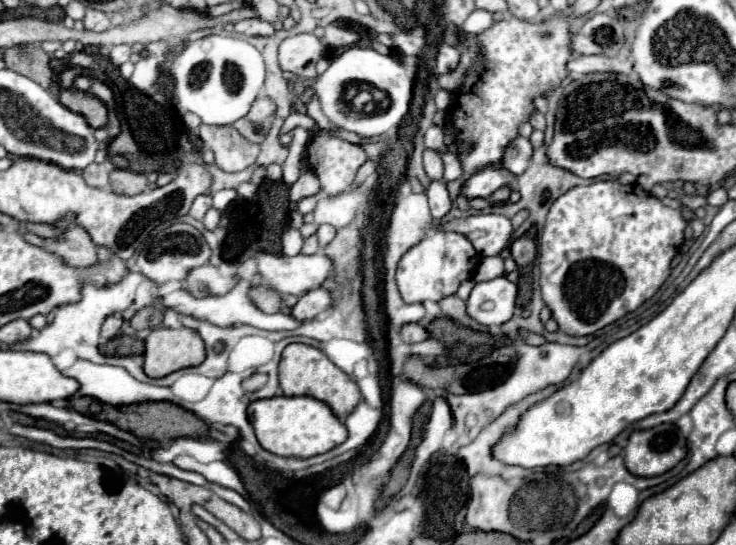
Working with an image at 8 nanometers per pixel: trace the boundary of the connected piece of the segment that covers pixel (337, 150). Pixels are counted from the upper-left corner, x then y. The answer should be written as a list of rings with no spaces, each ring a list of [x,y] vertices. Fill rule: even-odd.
[[[325,131],[311,133],[311,143],[307,145],[307,163],[319,177],[321,187],[329,197],[349,189],[357,169],[365,161],[367,155],[359,145],[331,137]]]

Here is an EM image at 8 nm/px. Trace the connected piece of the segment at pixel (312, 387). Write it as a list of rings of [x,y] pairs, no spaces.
[[[291,343],[285,347],[279,363],[279,383],[283,395],[311,395],[323,403],[327,403],[337,417],[343,417],[353,411],[353,407],[361,401],[361,393],[357,383],[343,373],[335,363],[327,359],[327,355],[311,345]]]

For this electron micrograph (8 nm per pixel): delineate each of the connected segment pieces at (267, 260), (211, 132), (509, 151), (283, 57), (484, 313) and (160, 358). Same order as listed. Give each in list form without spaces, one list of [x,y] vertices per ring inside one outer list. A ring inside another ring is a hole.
[[[261,253],[257,259],[257,271],[263,275],[263,281],[279,293],[303,295],[311,289],[321,287],[321,283],[333,273],[333,259],[315,253],[315,255],[271,255]]]
[[[201,125],[199,137],[213,151],[215,165],[223,171],[243,171],[259,155],[259,145],[243,139],[235,127]]]
[[[517,137],[517,139],[511,141],[511,145],[505,149],[503,167],[509,169],[513,175],[521,175],[521,173],[527,169],[527,165],[529,165],[531,153],[533,153],[533,147],[531,147],[529,139]]]
[[[313,33],[287,37],[279,47],[279,65],[299,77],[317,77],[315,65],[325,55],[325,45]]]
[[[507,277],[477,283],[467,299],[467,313],[485,327],[499,327],[513,317],[517,285]]]
[[[153,329],[145,339],[145,373],[149,377],[165,377],[173,371],[201,365],[205,347],[197,331],[181,329]]]

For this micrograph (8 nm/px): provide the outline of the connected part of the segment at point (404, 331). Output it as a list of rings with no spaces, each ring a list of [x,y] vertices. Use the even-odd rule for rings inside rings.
[[[407,323],[407,327],[401,327],[399,331],[399,337],[405,341],[405,343],[419,343],[419,341],[425,341],[429,337],[427,329],[419,323]]]

